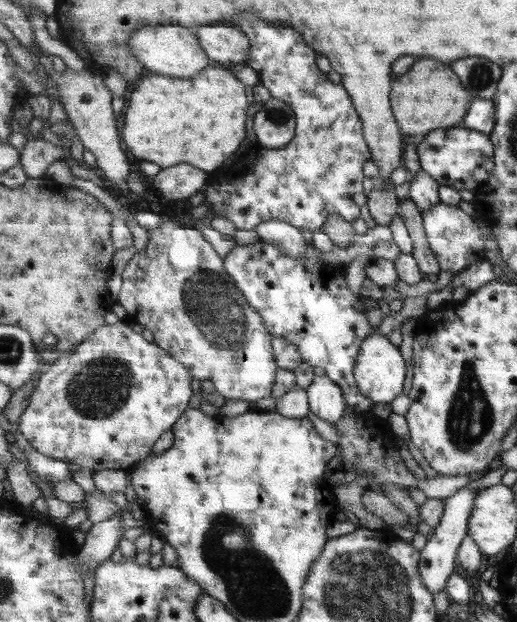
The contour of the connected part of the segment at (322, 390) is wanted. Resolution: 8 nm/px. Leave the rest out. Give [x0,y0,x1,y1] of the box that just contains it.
[307,376,347,425]

